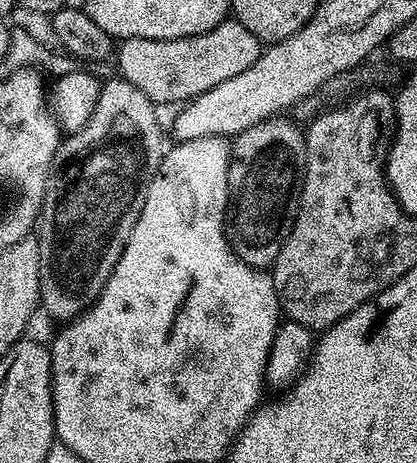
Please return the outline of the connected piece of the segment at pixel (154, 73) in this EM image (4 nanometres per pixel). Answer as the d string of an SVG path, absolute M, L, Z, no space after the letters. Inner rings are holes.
M229 18L223 24L214 26L214 30L197 36L173 40L130 38L119 45L114 60L120 63L119 75L123 79L138 86L138 90L142 90L142 94L146 94L153 104L163 106L193 100L218 86L218 82L226 82L226 78L242 74L246 66L257 60L261 51L262 41L236 19Z

